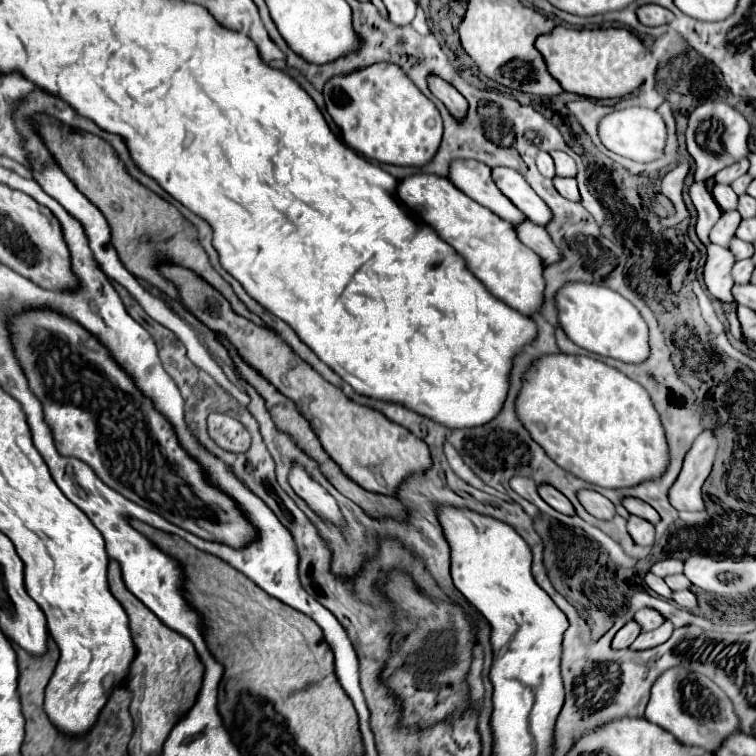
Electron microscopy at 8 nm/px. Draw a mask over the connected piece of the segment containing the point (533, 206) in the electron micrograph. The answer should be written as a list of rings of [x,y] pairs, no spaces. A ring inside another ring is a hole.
[[[494,167],[492,169],[492,179],[496,183],[496,187],[534,223],[538,225],[546,225],[552,219],[550,209],[542,203],[540,197],[536,197],[536,193],[530,189],[530,185],[526,183],[526,179],[514,171],[514,169],[506,169],[506,167]]]

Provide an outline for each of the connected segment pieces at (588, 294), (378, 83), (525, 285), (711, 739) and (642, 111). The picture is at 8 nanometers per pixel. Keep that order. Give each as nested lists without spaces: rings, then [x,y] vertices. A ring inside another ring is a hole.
[[[568,281],[568,285],[558,289],[554,303],[558,309],[560,327],[568,339],[572,339],[582,349],[624,363],[642,363],[648,357],[648,327],[638,309],[620,293],[602,285]]]
[[[382,61],[378,65],[370,65],[366,69],[356,69],[354,73],[348,73],[342,77],[330,77],[330,81],[326,81],[326,85],[322,89],[322,95],[324,95],[330,117],[342,131],[344,141],[368,159],[374,159],[378,163],[422,167],[438,151],[438,145],[442,141],[442,117],[440,117],[436,105],[394,63]]]
[[[418,173],[400,179],[398,197],[408,209],[416,211],[420,219],[430,225],[450,247],[454,247],[460,257],[464,257],[468,269],[484,283],[490,293],[494,293],[494,297],[520,311],[522,315],[538,309],[538,305],[542,303],[544,287],[542,259],[532,249],[526,249],[522,241],[518,241],[516,231],[508,221],[472,201],[446,177],[438,175]]]
[[[682,667],[666,669],[666,673],[654,681],[644,717],[670,731],[684,745],[696,745],[710,753],[714,753],[722,739],[738,731],[738,717],[726,693],[706,675],[686,671]]]
[[[626,107],[602,117],[602,121],[598,123],[598,137],[608,151],[628,157],[632,161],[648,163],[648,161],[658,159],[664,151],[666,125],[658,111],[652,111],[646,107]]]

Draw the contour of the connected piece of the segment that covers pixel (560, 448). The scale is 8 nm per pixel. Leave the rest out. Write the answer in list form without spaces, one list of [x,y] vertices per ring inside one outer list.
[[[554,353],[532,361],[516,397],[516,415],[552,461],[594,485],[620,489],[666,471],[668,443],[648,391],[598,359]]]

